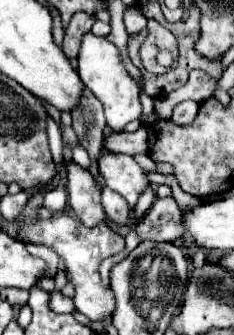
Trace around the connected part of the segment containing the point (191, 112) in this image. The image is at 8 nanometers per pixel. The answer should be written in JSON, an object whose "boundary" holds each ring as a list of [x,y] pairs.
{"boundary":[[[192,100],[180,102],[180,104],[174,108],[170,120],[174,120],[174,122],[180,124],[180,126],[182,126],[182,124],[190,124],[190,122],[196,118],[198,108],[200,108],[200,104],[196,104],[196,102],[192,102]]]}

